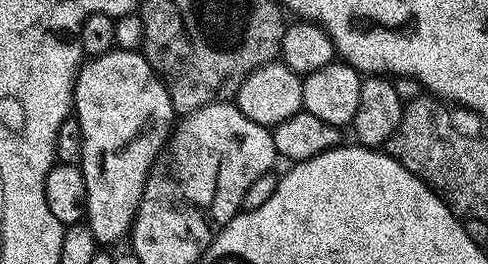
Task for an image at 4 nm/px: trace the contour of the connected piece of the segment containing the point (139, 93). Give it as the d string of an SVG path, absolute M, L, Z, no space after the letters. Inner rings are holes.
M110 50L96 58L87 58L75 75L73 116L79 121L83 137L81 169L87 193L85 224L100 244L115 242L130 231L143 195L143 185L151 165L155 163L167 139L173 133L177 115L169 100L169 92L155 70L139 50Z

